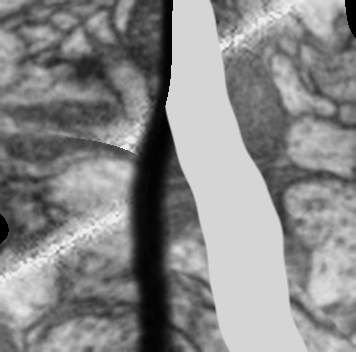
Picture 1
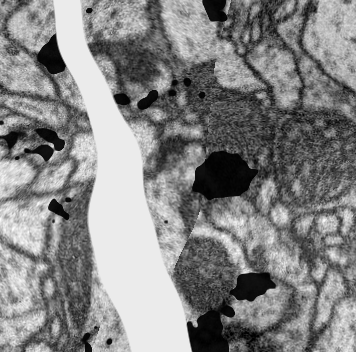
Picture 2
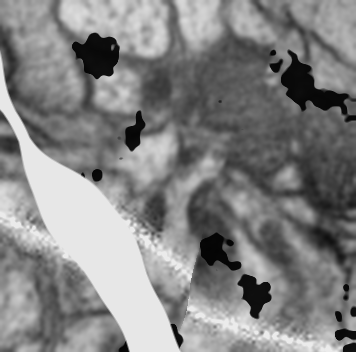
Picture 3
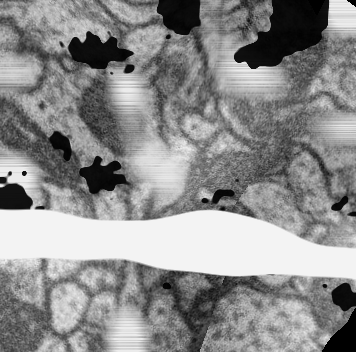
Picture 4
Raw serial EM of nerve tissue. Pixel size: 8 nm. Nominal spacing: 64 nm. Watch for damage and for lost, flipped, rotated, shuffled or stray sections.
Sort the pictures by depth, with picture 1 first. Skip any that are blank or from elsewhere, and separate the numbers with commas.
1, 3, 2, 4

